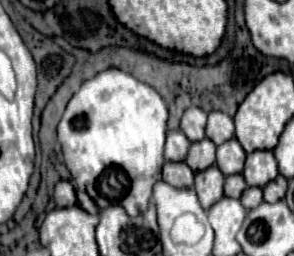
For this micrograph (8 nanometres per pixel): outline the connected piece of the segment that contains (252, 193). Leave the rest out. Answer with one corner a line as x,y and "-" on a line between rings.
248,187
248,189
244,191
244,195
240,197
240,203
244,205
246,211
258,207
258,205
262,203
262,189
258,189
258,187

